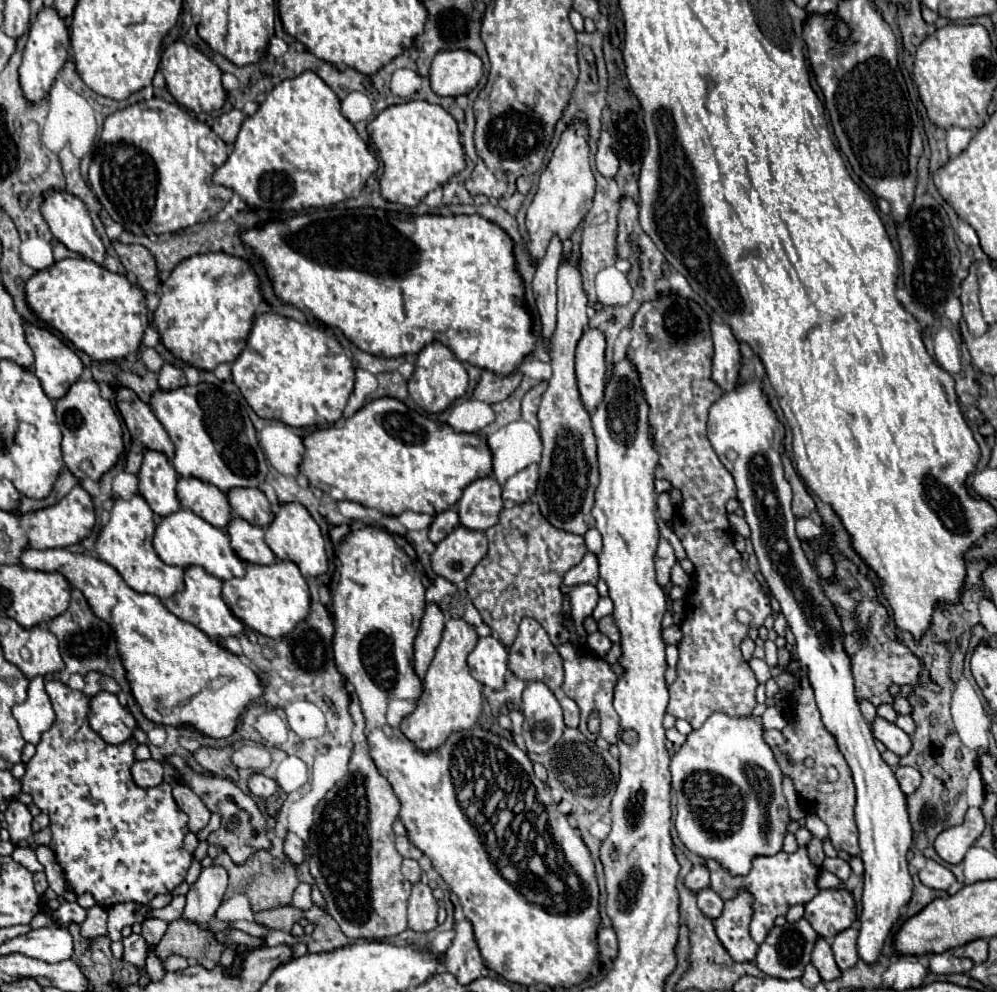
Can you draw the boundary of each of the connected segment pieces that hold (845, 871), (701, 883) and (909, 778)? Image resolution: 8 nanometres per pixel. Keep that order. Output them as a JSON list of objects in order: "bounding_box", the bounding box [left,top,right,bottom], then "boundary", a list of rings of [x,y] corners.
[{"bounding_box":[822,857,852,881],"boundary":[[[826,857],[826,861],[822,863],[822,867],[824,867],[826,871],[834,873],[834,875],[836,875],[838,879],[842,879],[842,881],[846,881],[846,879],[850,877],[850,873],[852,873],[850,865],[848,865],[844,859],[840,859],[840,857],[836,857],[836,859],[830,859],[830,857]]]},{"bounding_box":[684,865,708,893],"boundary":[[[696,865],[692,867],[692,871],[684,877],[684,885],[692,891],[692,893],[698,893],[702,889],[708,887],[708,869],[704,865]]]},{"bounding_box":[896,767,922,795],"boundary":[[[898,767],[898,769],[896,769],[896,779],[898,779],[898,783],[900,783],[900,789],[902,789],[906,795],[914,793],[914,791],[918,789],[920,781],[922,781],[920,773],[918,773],[914,767]]]}]

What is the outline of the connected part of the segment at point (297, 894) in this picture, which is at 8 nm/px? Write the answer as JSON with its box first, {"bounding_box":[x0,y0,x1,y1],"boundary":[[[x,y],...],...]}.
{"bounding_box":[292,883,312,911],"boundary":[[[300,883],[298,889],[294,891],[292,897],[292,905],[300,911],[308,911],[312,907],[312,899],[310,899],[310,885],[308,883]]]}

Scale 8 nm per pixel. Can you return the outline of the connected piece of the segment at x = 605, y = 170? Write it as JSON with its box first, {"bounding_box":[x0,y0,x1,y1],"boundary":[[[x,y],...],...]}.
{"bounding_box":[596,131,618,179],"boundary":[[[600,131],[600,139],[598,139],[598,151],[596,151],[596,169],[612,179],[618,173],[618,157],[612,151],[612,137],[608,131]]]}

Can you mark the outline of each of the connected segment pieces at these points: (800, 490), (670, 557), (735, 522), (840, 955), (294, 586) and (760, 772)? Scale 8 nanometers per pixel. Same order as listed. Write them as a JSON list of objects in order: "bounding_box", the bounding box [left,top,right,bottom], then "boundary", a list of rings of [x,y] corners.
[{"bounding_box":[782,455,816,517],"boundary":[[[782,455],[782,463],[784,463],[784,471],[786,471],[786,481],[790,483],[792,487],[792,493],[794,493],[794,501],[792,501],[792,511],[796,517],[810,517],[812,511],[816,509],[814,505],[814,499],[808,495],[802,479],[798,477],[798,473],[794,471],[790,459],[786,455]]]},{"bounding_box":[656,537,676,587],"boundary":[[[660,537],[660,543],[658,543],[658,551],[656,551],[656,579],[658,579],[658,585],[660,587],[666,587],[670,583],[670,569],[672,565],[676,563],[676,555],[674,555],[674,549],[672,545]]]},{"bounding_box":[728,513,750,537],"boundary":[[[728,513],[728,521],[730,521],[732,529],[734,529],[736,533],[740,533],[742,537],[748,537],[748,535],[750,535],[750,529],[748,529],[746,521],[744,521],[742,517],[738,517],[736,513]]]},{"bounding_box":[830,927,858,971],"boundary":[[[850,927],[842,933],[838,933],[830,945],[832,945],[832,951],[834,951],[834,957],[836,957],[836,963],[838,967],[844,971],[844,969],[850,969],[858,963],[858,953],[856,953],[856,939],[858,939],[858,929]]]},{"bounding_box":[222,561,310,639],"boundary":[[[274,561],[272,565],[246,565],[246,575],[242,579],[224,581],[222,597],[230,611],[250,629],[282,639],[292,633],[294,627],[310,615],[310,589],[300,569],[292,561]]]},{"bounding_box":[672,713,790,877],"boundary":[[[712,713],[700,729],[686,735],[684,745],[672,755],[672,789],[676,793],[676,831],[684,847],[702,859],[718,861],[732,877],[748,875],[752,859],[760,857],[760,849],[782,849],[786,827],[790,823],[788,803],[782,793],[782,771],[778,761],[764,741],[762,717],[730,717]]]}]

